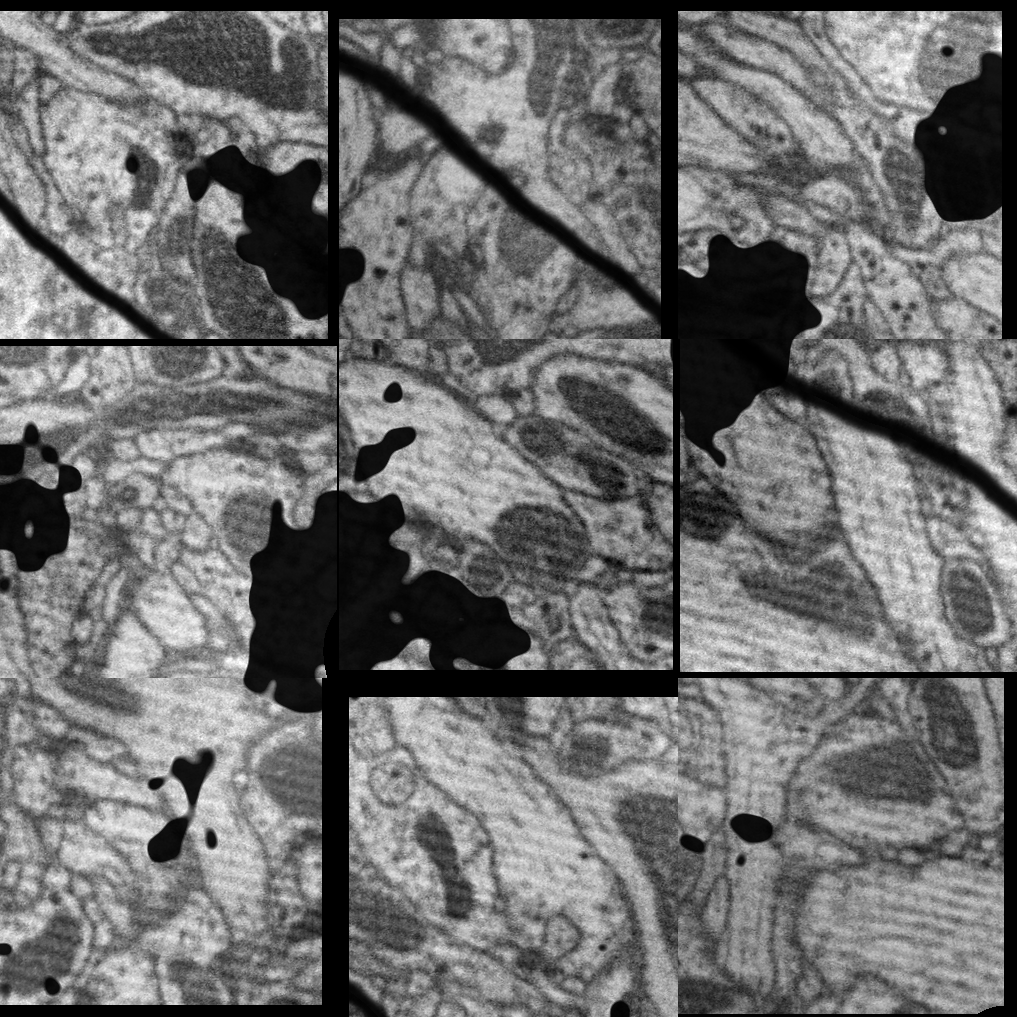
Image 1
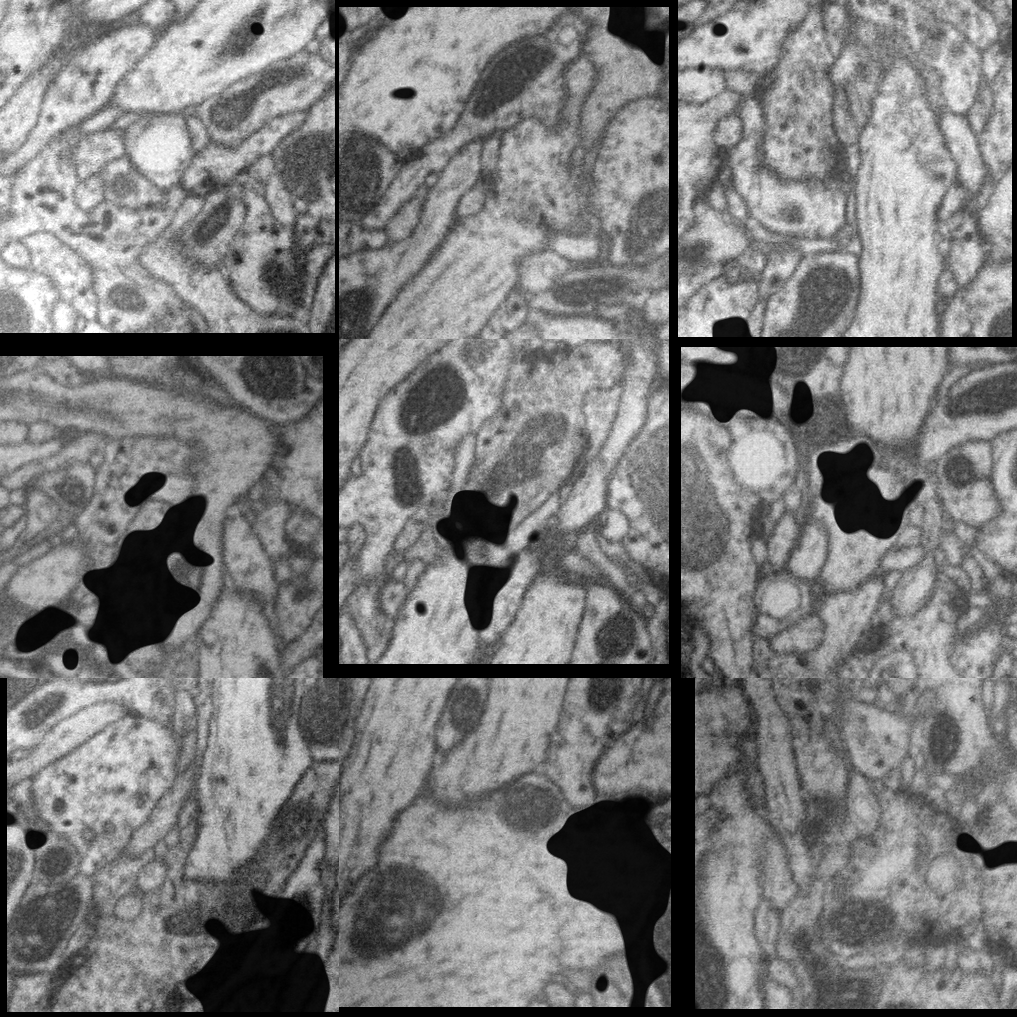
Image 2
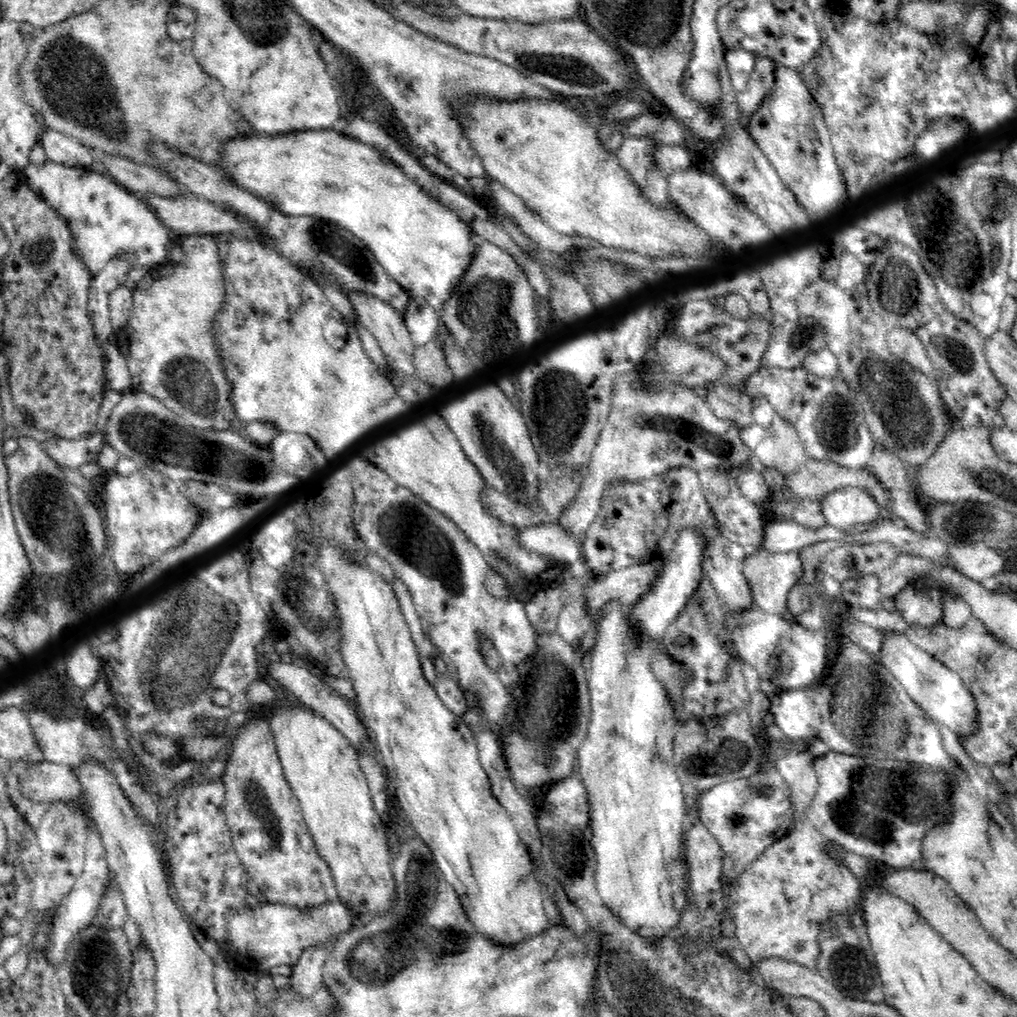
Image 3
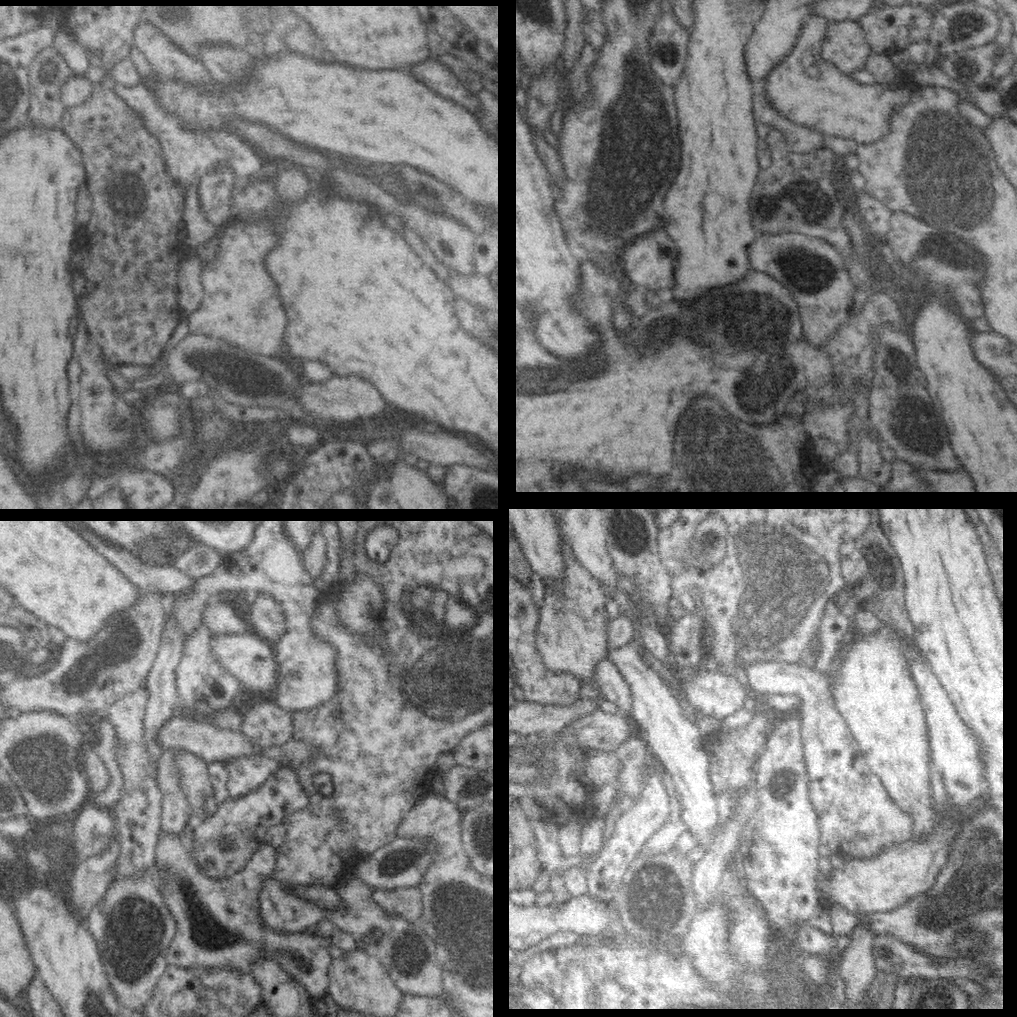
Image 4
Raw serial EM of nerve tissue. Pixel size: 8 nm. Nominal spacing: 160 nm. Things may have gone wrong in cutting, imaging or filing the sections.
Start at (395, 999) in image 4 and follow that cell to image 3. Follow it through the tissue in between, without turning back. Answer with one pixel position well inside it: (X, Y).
(784, 449)

